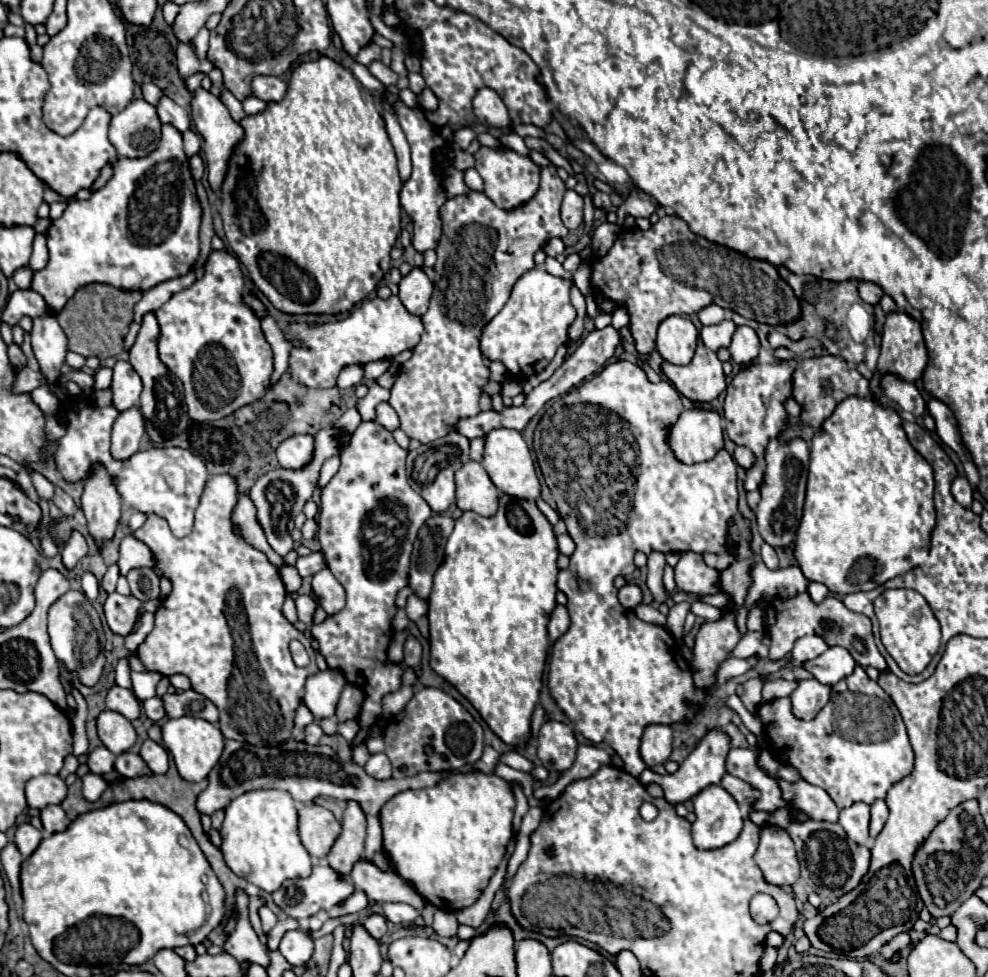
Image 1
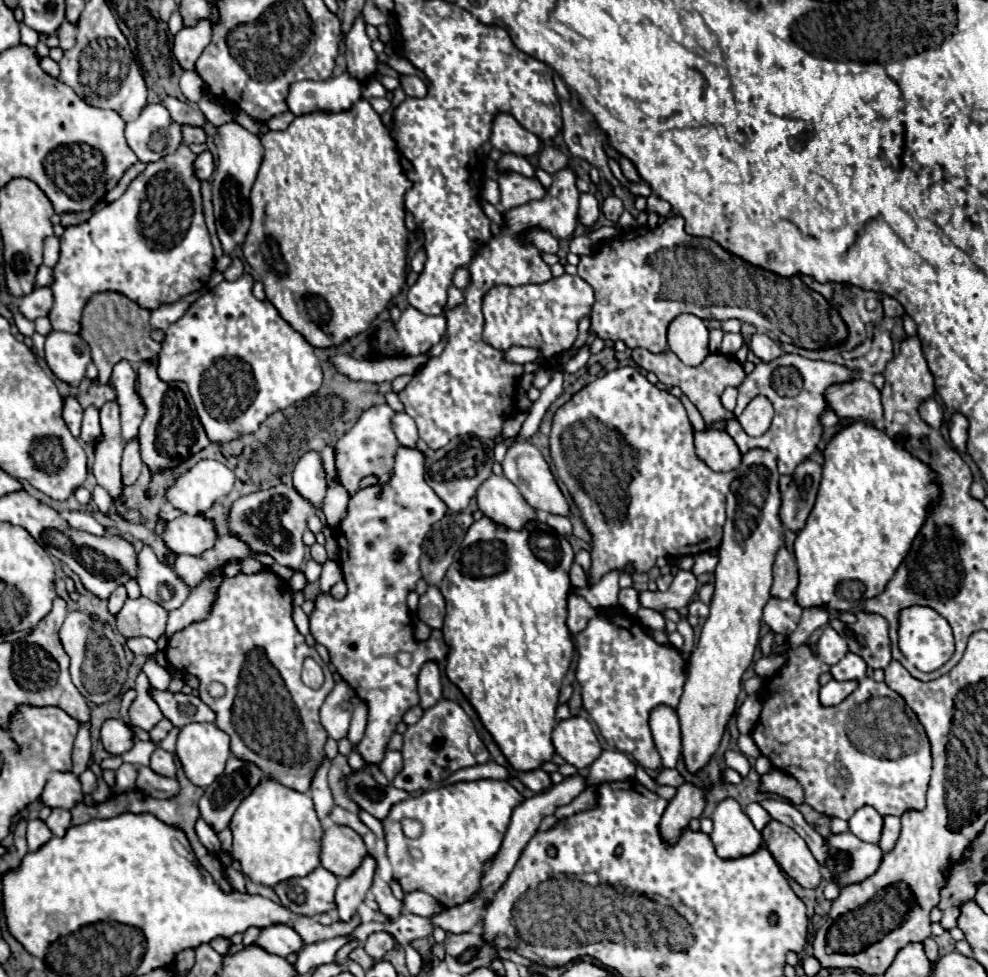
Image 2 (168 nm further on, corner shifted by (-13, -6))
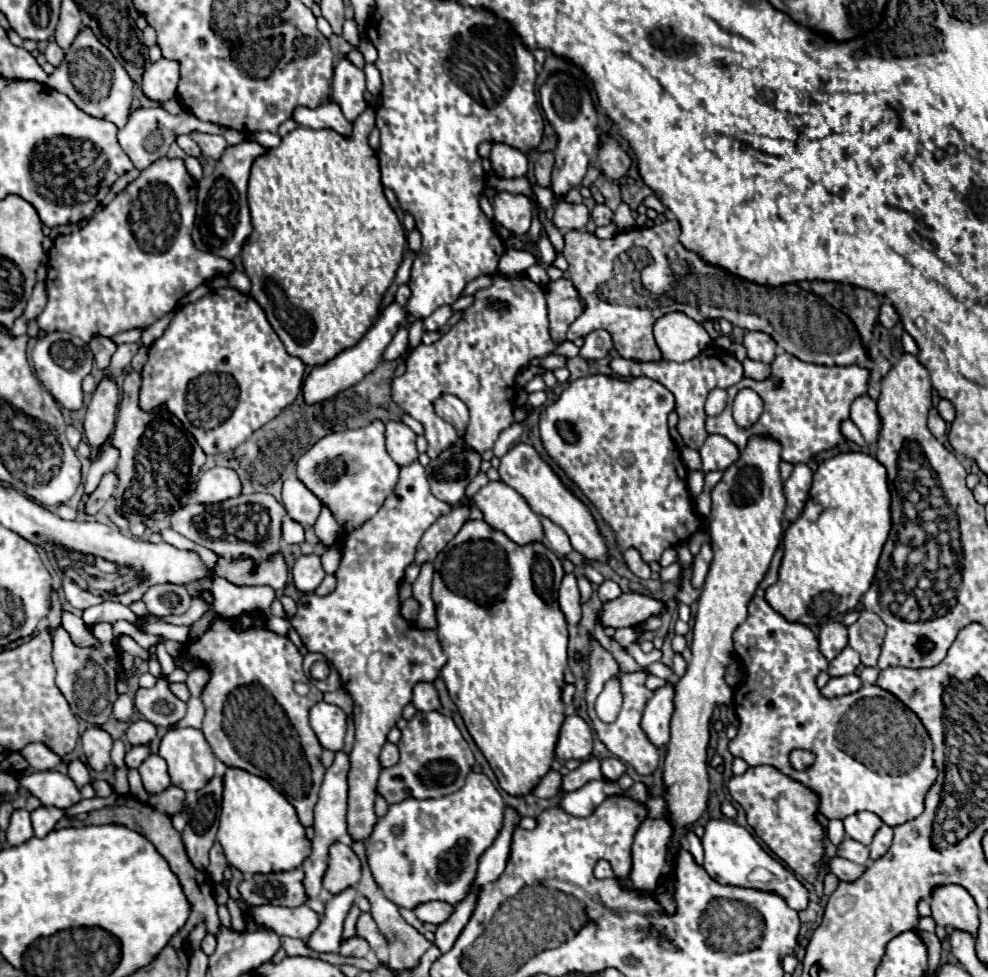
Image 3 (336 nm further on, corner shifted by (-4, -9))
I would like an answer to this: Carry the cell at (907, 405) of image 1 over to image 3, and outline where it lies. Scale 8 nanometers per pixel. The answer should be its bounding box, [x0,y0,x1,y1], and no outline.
[929,407,947,439]

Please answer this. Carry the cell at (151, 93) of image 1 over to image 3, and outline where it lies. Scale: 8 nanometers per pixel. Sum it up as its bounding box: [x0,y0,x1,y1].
[189,133,227,161]

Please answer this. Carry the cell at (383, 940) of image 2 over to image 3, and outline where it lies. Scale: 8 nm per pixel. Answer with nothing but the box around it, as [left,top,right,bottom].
[339,937,371,957]

